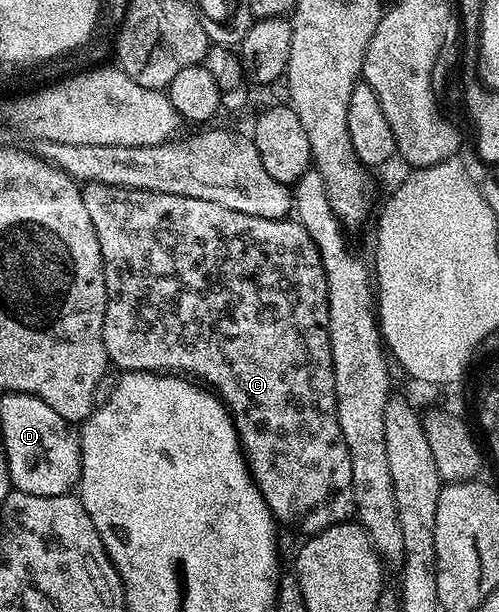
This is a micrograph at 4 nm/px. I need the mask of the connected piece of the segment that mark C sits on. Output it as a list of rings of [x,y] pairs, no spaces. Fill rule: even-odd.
[[[89,182],[82,187],[85,209],[89,211],[89,220],[93,220],[93,228],[97,232],[97,240],[101,244],[101,256],[103,257],[103,275],[105,276],[105,288],[107,289],[107,307],[105,308],[105,324],[103,325],[103,339],[105,340],[105,352],[108,363],[112,367],[120,366],[120,371],[129,370],[154,370],[156,372],[178,372],[183,376],[194,376],[200,383],[213,388],[214,393],[223,399],[223,405],[231,411],[231,417],[235,419],[235,431],[239,434],[239,445],[245,451],[245,457],[251,468],[251,477],[255,479],[259,491],[263,494],[265,504],[270,508],[271,514],[275,517],[276,523],[288,526],[291,530],[300,530],[303,536],[319,534],[325,528],[329,528],[338,522],[346,522],[352,517],[355,510],[355,497],[351,481],[353,480],[353,468],[349,460],[349,448],[345,444],[345,436],[341,436],[341,424],[337,416],[337,396],[335,395],[335,377],[333,376],[333,356],[331,345],[327,335],[329,324],[329,304],[327,303],[327,281],[321,264],[321,256],[305,228],[298,220],[290,217],[279,218],[278,220],[265,220],[257,216],[249,216],[245,212],[233,212],[233,208],[221,208],[221,204],[213,204],[209,200],[193,200],[189,196],[173,196],[161,192],[149,192],[148,190],[134,190],[124,186],[110,186],[100,182]]]

